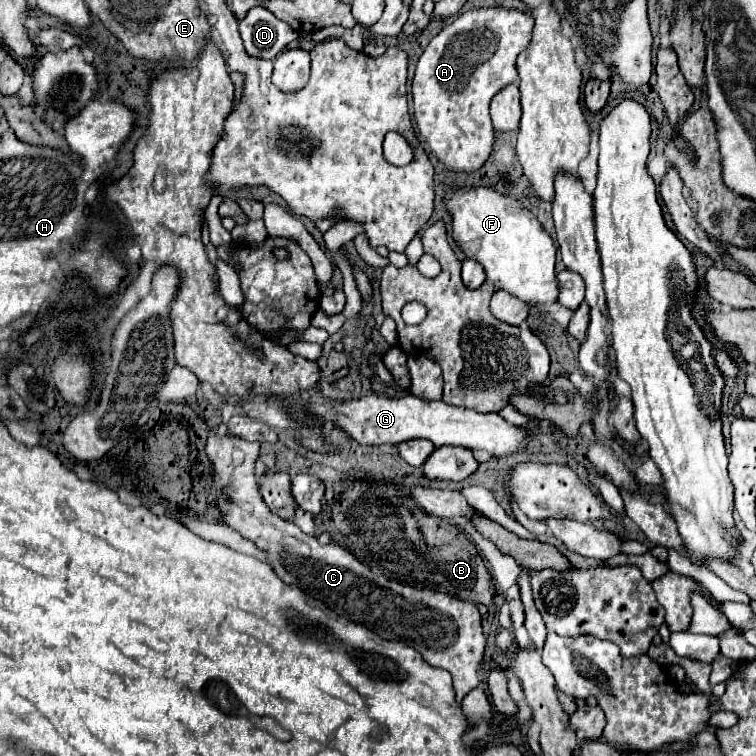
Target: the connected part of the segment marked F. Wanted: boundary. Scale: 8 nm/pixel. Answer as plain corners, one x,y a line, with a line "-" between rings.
490,187
448,193
446,205
452,215
452,237
468,257
462,263
462,281
468,289
478,289
484,281
494,283
498,289
520,297
536,313
544,313
548,303
558,301
560,283
554,271
556,245
530,211
516,199
500,195

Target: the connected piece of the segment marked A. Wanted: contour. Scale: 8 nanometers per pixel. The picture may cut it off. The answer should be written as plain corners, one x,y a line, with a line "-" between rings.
506,7
470,9
460,13
454,21
446,23
418,59
412,81
412,101
414,101
414,119
418,137
446,169
456,173
474,173
492,155
494,135
492,135
488,107
498,89
504,89
518,81
516,59
518,53
522,53
530,45
532,27
534,27
534,17
518,9
506,9

